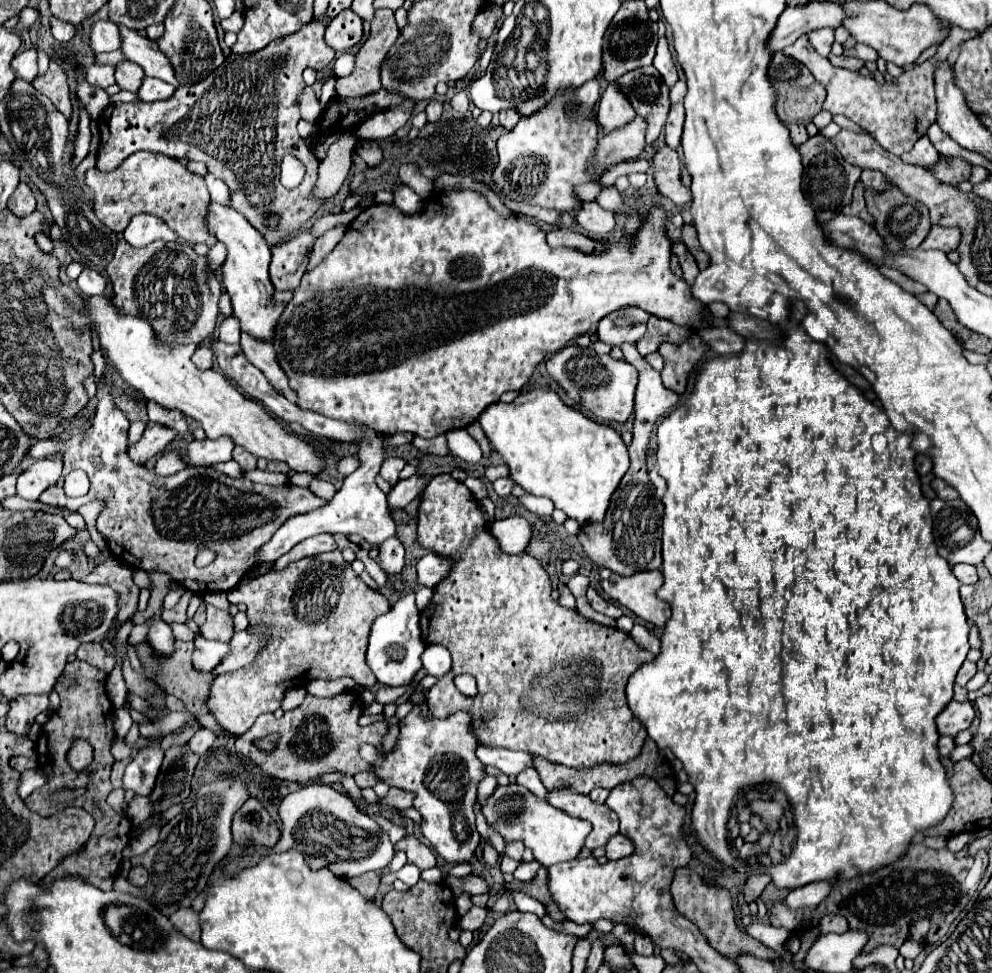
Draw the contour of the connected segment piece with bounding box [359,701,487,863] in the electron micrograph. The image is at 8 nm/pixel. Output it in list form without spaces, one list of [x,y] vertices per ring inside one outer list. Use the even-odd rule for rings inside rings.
[[[423,701],[399,721],[401,731],[391,753],[379,751],[371,743],[359,745],[359,755],[375,769],[379,781],[415,795],[413,807],[423,817],[421,833],[447,863],[469,861],[479,845],[473,807],[477,801],[477,785],[487,773],[475,755],[479,741],[471,725],[473,719],[469,713],[457,711],[445,719],[437,719],[431,715],[427,701]]]

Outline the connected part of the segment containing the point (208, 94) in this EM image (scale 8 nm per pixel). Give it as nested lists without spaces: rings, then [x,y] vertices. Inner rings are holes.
[[[315,19],[305,25],[305,29],[281,41],[273,41],[257,53],[231,53],[207,79],[181,85],[169,101],[109,105],[99,115],[99,169],[113,171],[127,155],[139,149],[163,153],[173,159],[203,161],[209,173],[227,183],[231,207],[245,215],[269,243],[287,239],[299,231],[321,205],[321,201],[305,201],[315,185],[319,161],[297,133],[297,123],[301,119],[297,99],[305,89],[303,71],[307,67],[323,71],[323,67],[329,67],[335,59],[335,51],[325,43],[323,33],[325,25]],[[167,107],[171,107],[169,113]],[[287,153],[295,155],[307,167],[303,183],[293,191],[279,183],[279,163]],[[271,211],[281,215],[281,223],[275,231],[265,227]]]

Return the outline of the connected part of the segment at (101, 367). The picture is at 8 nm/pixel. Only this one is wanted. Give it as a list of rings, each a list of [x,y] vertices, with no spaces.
[[[95,349],[91,353],[91,361],[93,361],[93,367],[95,367],[95,379],[99,379],[101,375],[105,375],[105,359],[103,359],[103,353],[99,349]]]

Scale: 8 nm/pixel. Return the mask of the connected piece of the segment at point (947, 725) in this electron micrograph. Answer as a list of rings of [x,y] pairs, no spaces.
[[[951,701],[939,715],[937,715],[937,731],[939,735],[949,735],[955,737],[959,731],[969,729],[971,721],[975,717],[975,709],[973,703],[969,701]]]

